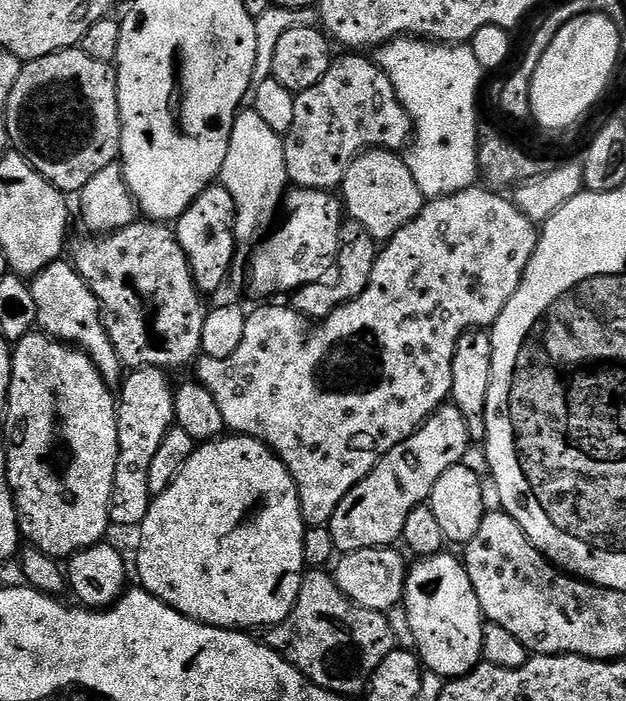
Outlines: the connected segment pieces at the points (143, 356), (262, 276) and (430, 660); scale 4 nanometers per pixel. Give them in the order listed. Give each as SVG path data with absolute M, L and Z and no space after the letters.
M140 218L137 219L136 223L126 226L122 230L101 235L99 239L88 239L92 240L82 241L81 244L73 250L72 256L70 252L70 260L76 271L79 272L80 277L90 286L94 298L98 298L100 310L104 318L104 329L110 334L110 342L118 354L121 365L128 370L135 370L137 368L158 368L161 370L169 370L168 368L184 368L187 364L188 367L195 365L198 357L201 355L200 347L202 346L202 328L206 326L209 305L207 303L204 304L205 297L202 295L200 287L194 282L192 271L190 270L190 262L186 258L186 254L178 242L175 231L173 231L167 223Z
M289 187L282 205L283 211L288 211L284 225L272 237L265 239L252 256L252 269L248 276L258 295L295 294L306 286L321 283L327 277L324 275L337 267L342 233L346 228L346 207L343 199L332 198L329 193L313 188Z
M441 554L438 556L426 556L417 559L415 563L408 569L408 581L404 587L404 599L402 601L403 608L408 611L408 617L410 618L410 630L414 634L414 651L420 658L420 663L427 671L438 674L445 678L459 678L466 675L468 672L475 670L479 664L482 663L482 657L484 651L482 650L482 634L484 633L484 625L486 623L484 618L484 612L480 608L478 602L478 594L474 594L474 582L470 582L470 574L467 568L464 566L464 561L459 555L448 556L449 554Z

